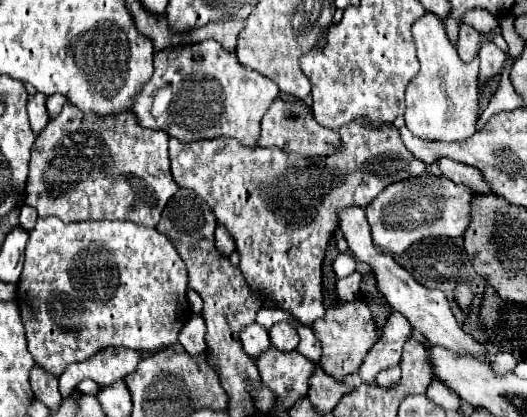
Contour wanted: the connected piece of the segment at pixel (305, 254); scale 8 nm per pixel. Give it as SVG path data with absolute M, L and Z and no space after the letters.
M355 119L339 129L341 151L323 159L305 159L281 149L245 147L235 139L201 139L183 143L169 139L171 175L179 187L193 189L209 207L219 225L225 225L227 233L235 239L239 253L239 269L251 291L265 295L271 303L291 313L299 323L311 325L325 315L321 295L321 263L331 233L337 229L337 211L347 205L365 207L387 185L405 181L409 177L425 177L427 163L413 157L399 137L399 131L391 123L373 127L365 119Z

